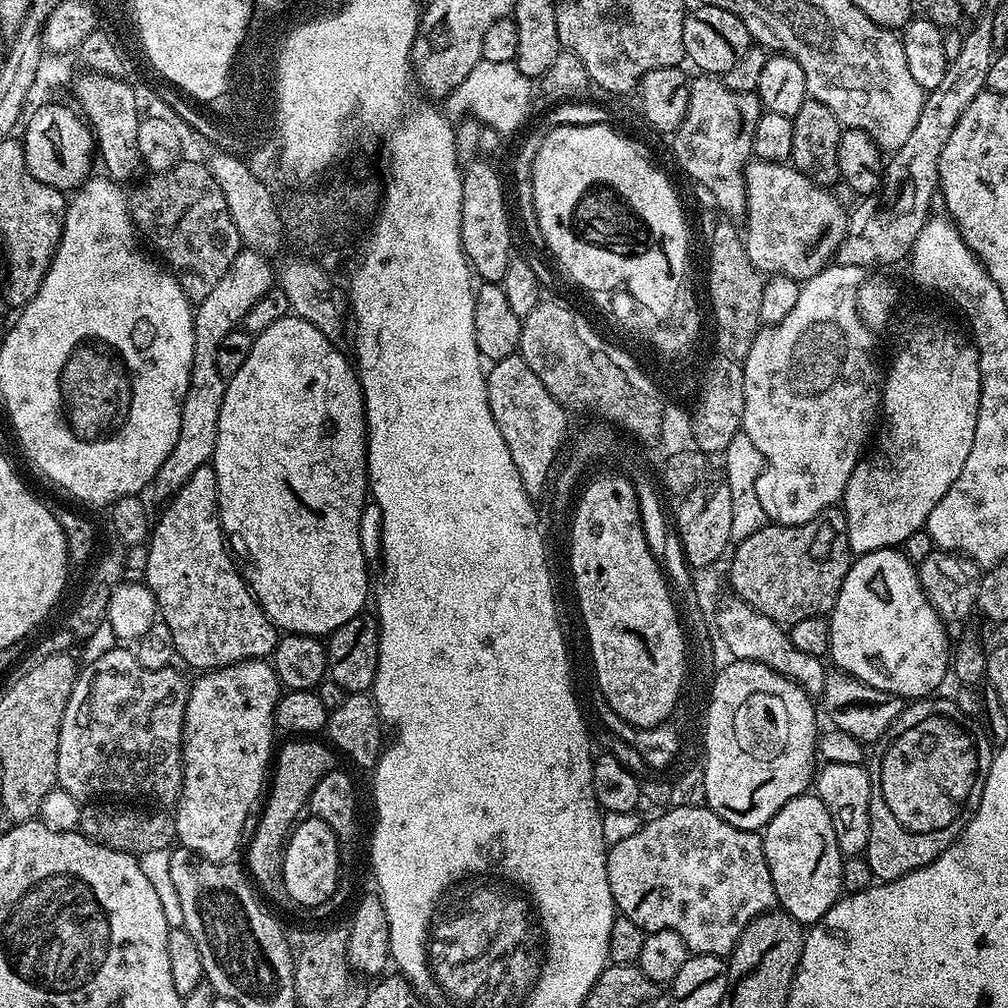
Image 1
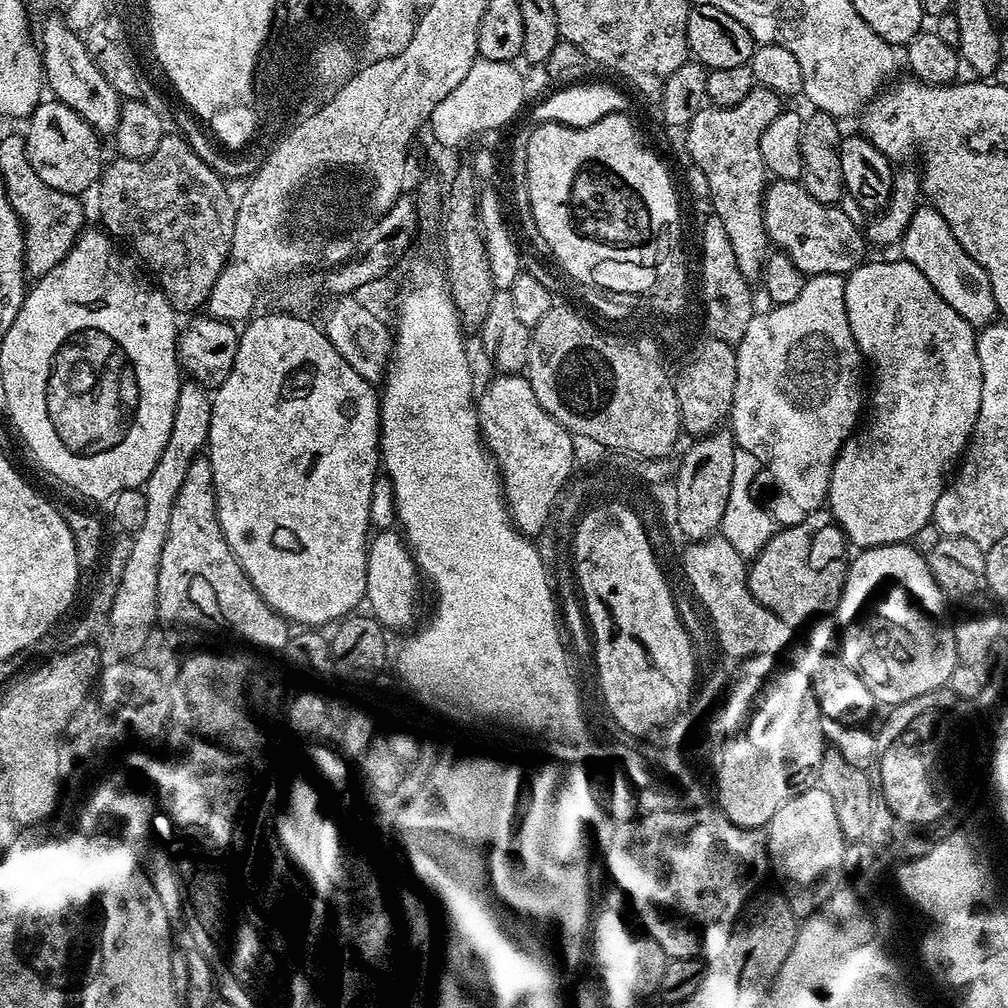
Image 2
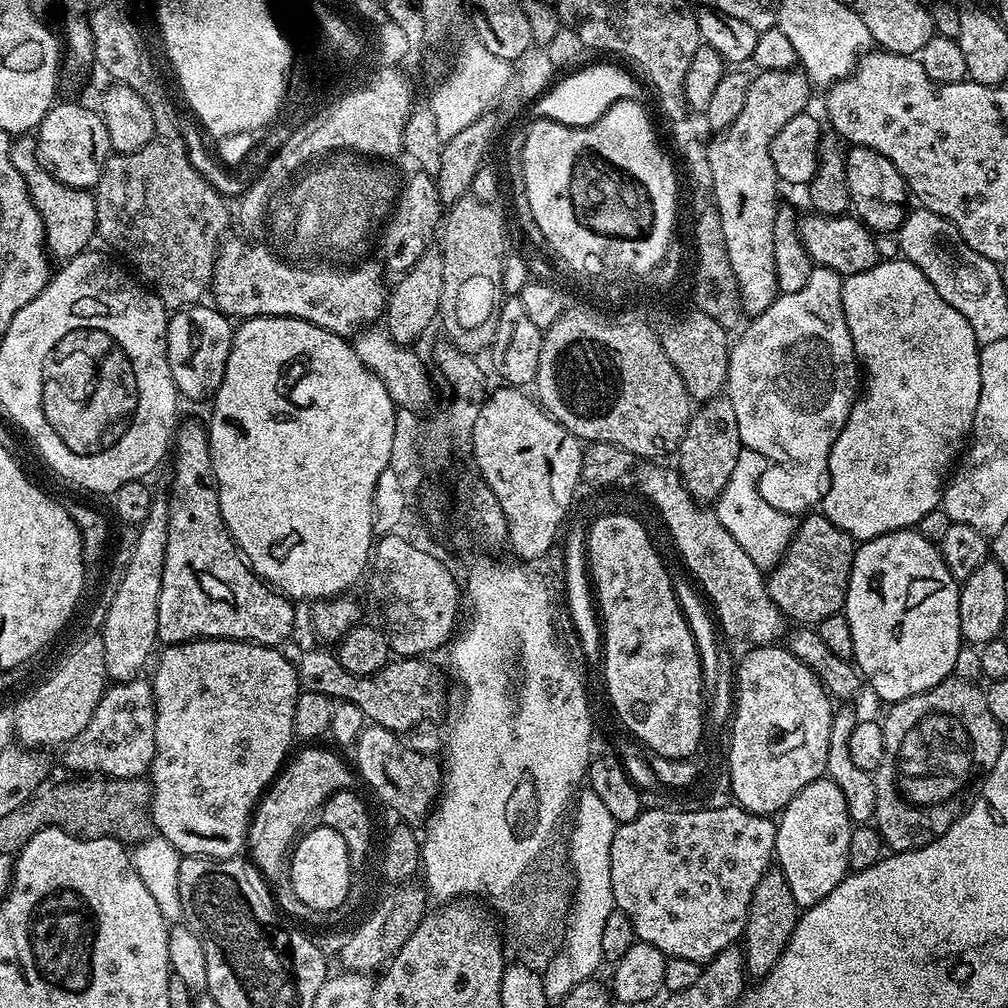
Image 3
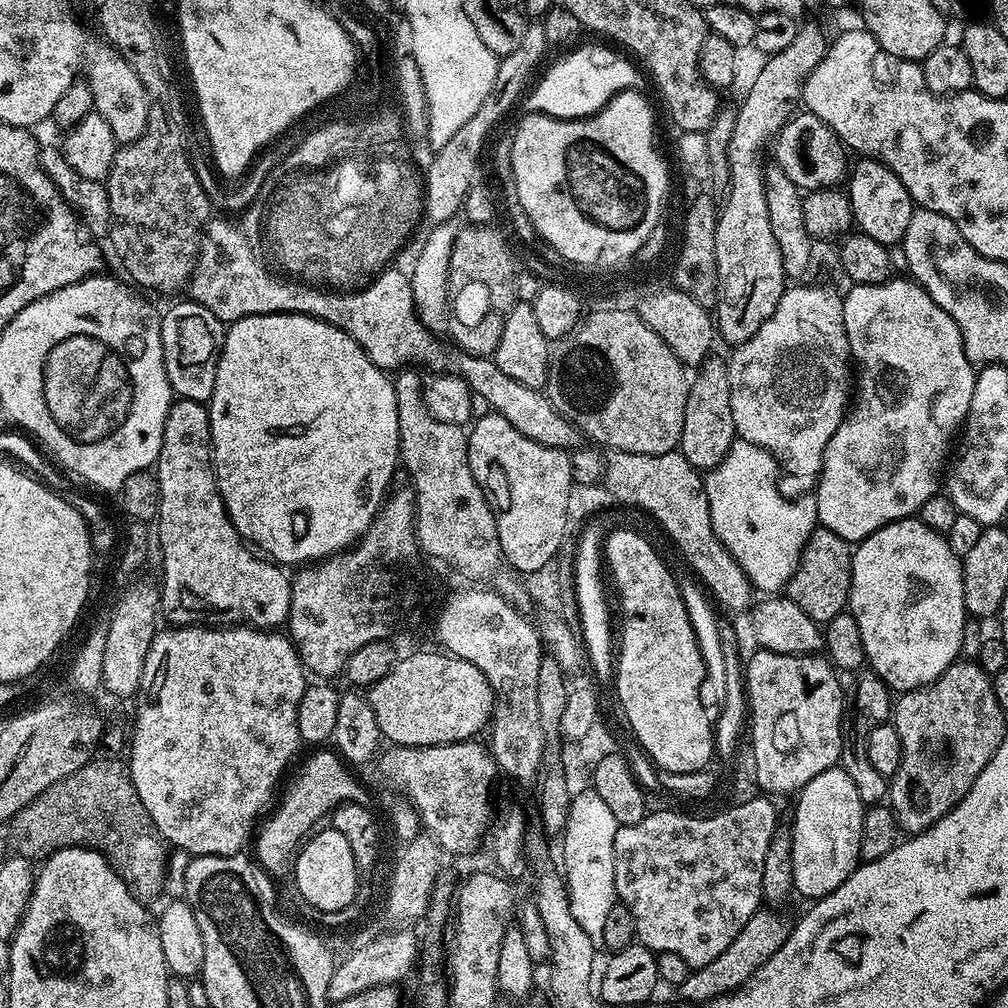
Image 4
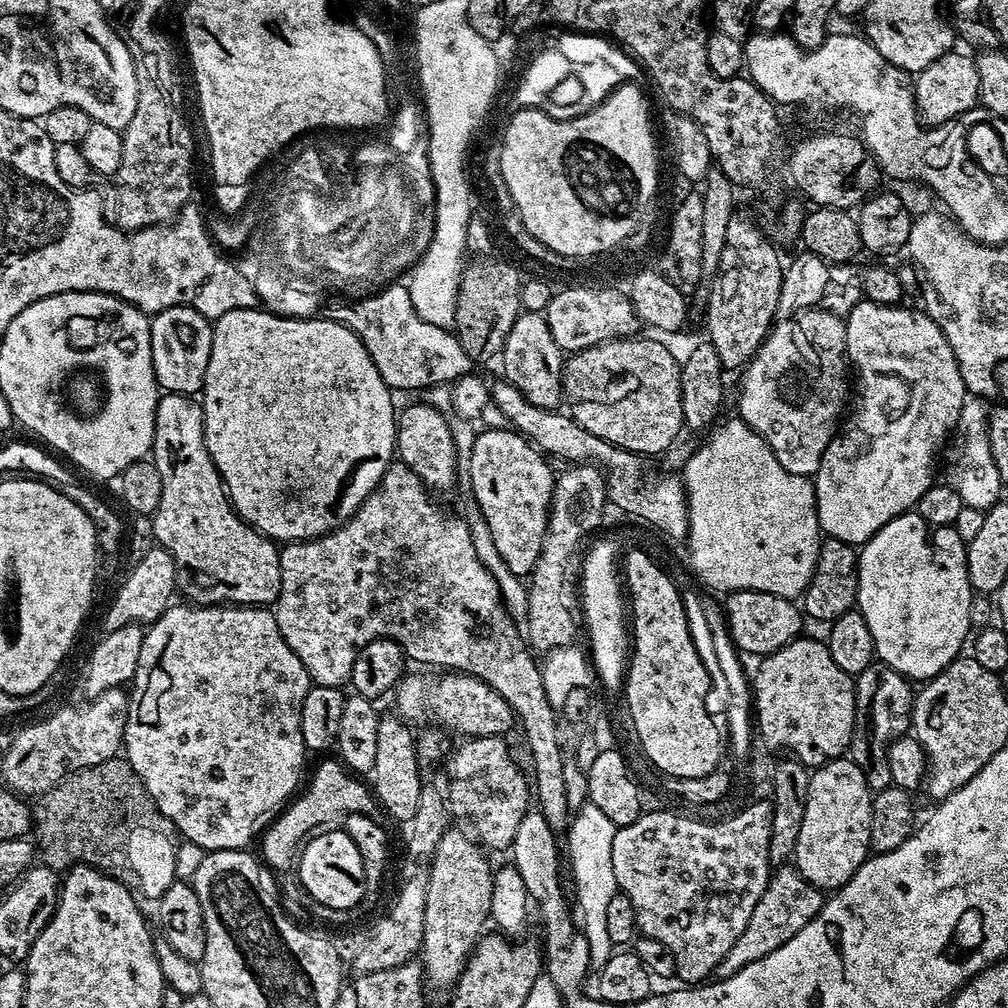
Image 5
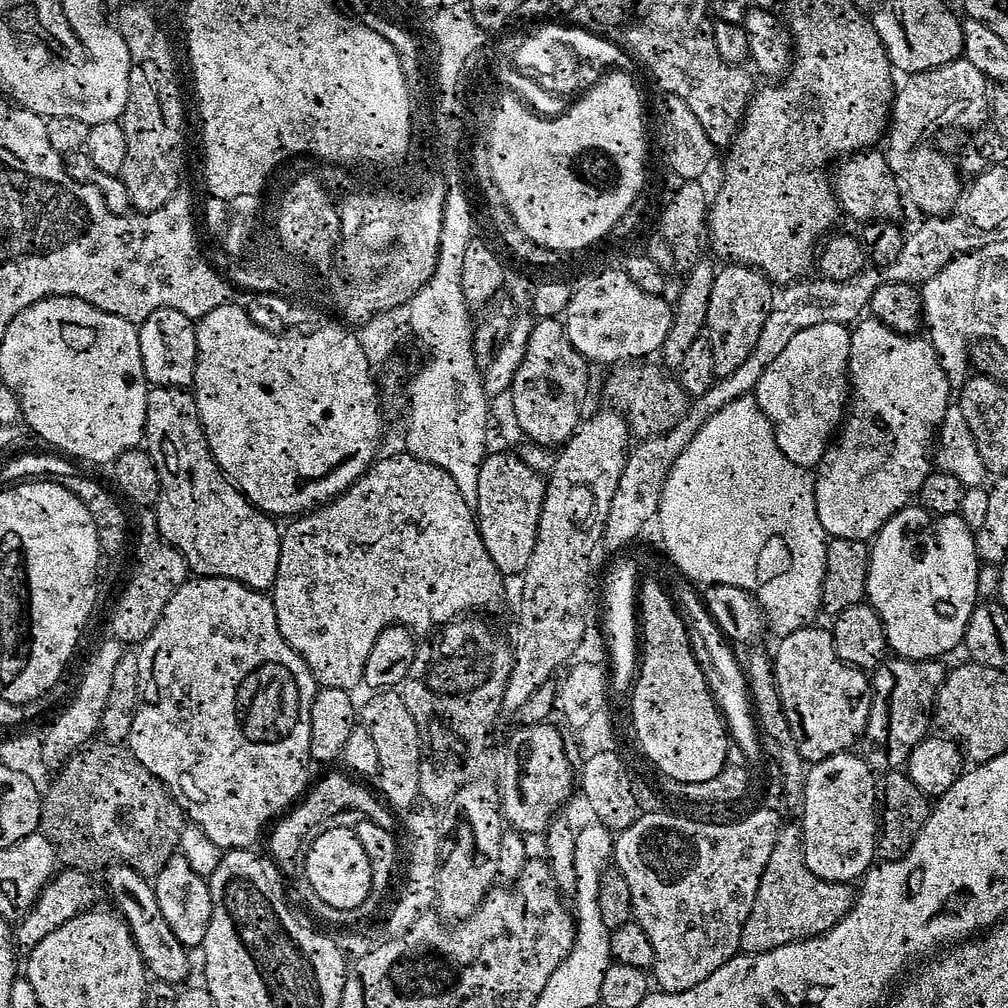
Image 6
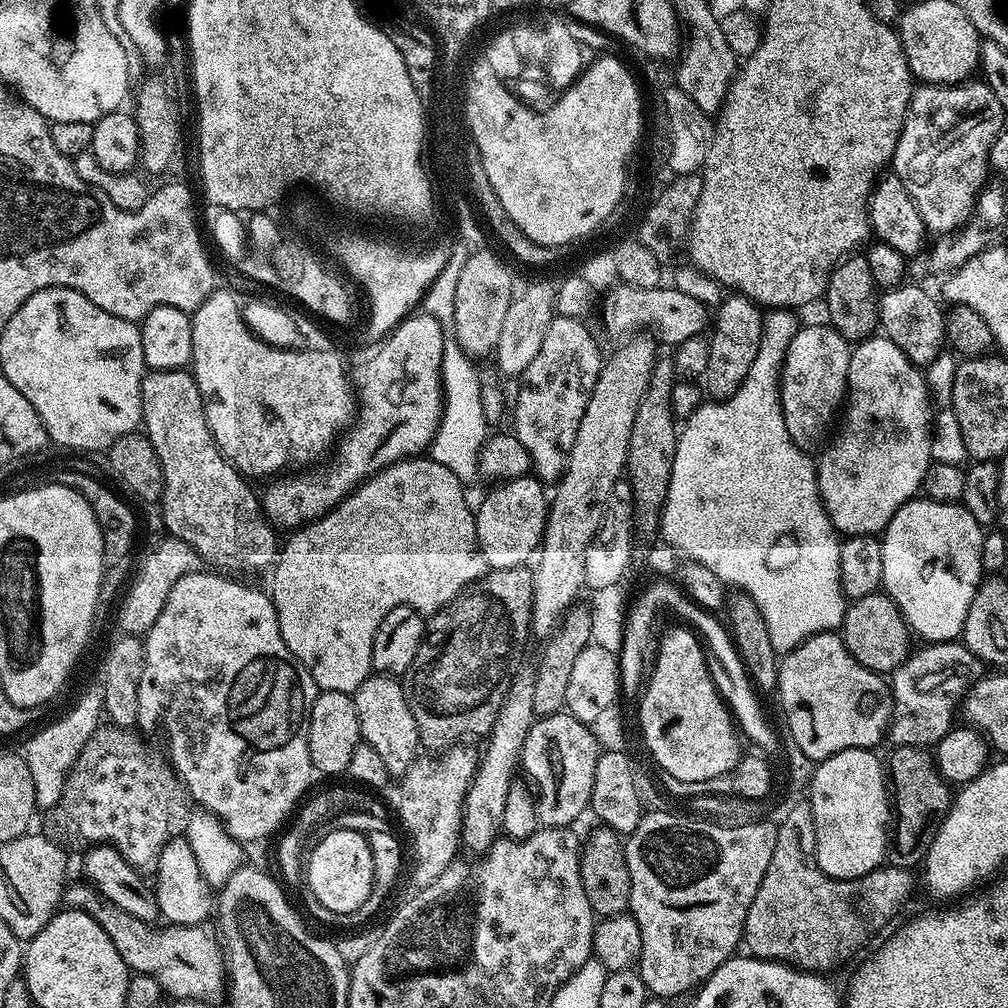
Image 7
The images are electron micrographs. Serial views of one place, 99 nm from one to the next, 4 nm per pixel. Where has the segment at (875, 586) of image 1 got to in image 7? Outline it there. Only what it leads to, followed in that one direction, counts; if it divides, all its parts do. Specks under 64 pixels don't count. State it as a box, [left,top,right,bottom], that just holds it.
[882,498,986,644]

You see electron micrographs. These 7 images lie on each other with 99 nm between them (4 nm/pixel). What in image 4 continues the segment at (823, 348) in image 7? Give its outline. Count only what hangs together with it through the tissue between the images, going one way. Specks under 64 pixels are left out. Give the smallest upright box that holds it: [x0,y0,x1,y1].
[727,284,850,480]

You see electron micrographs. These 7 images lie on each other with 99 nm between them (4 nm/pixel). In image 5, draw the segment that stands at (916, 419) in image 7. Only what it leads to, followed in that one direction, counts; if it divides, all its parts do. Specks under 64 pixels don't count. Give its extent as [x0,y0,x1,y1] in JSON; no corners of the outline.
[814,298,966,546]

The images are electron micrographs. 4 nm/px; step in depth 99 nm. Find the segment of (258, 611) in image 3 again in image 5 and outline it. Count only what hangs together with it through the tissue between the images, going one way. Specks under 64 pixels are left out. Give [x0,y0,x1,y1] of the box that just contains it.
[150,392,280,606]

